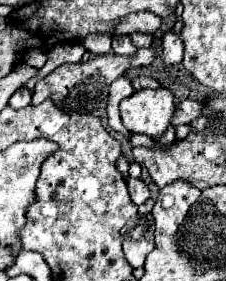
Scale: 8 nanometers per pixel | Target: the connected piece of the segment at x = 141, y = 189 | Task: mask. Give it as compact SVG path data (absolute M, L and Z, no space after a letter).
M127 179L129 195L135 205L143 205L149 199L149 187L141 179Z

